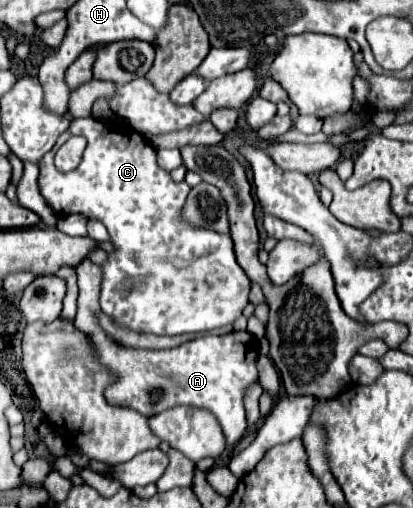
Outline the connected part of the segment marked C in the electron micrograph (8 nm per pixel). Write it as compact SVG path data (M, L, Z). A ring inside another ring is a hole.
M87 117L87 119L73 119L69 129L57 139L55 147L45 153L45 157L39 161L39 193L43 195L43 199L47 201L47 205L51 209L55 209L55 213L59 215L71 215L71 213L81 213L89 219L99 219L109 235L111 235L111 241L113 245L117 247L115 253L109 255L107 263L101 265L103 267L103 285L101 285L101 311L109 317L113 317L119 325L123 327L129 327L129 329L135 329L135 331L141 331L141 333L155 333L155 335L181 335L181 333L197 333L197 331L209 331L209 329L215 329L215 327L223 327L223 325L229 325L233 323L241 313L243 309L249 305L249 291L251 291L251 281L249 277L245 275L245 271L239 267L237 259L235 259L235 253L233 253L233 241L229 235L219 235L219 233L213 233L213 231L207 231L207 229L193 229L189 225L185 225L181 219L179 219L179 213L181 213L181 205L185 203L185 197L189 193L189 185L187 183L175 183L169 175L169 171L161 169L155 161L155 149L143 139L143 135L139 135L133 127L129 127L127 123L119 123L119 121L99 121L99 119L93 119L93 117ZM73 135L81 135L87 139L87 147L85 147L85 153L83 153L83 159L79 163L77 169L73 171L67 171L67 173L61 173L55 169L53 165L53 157L57 153L57 149Z

